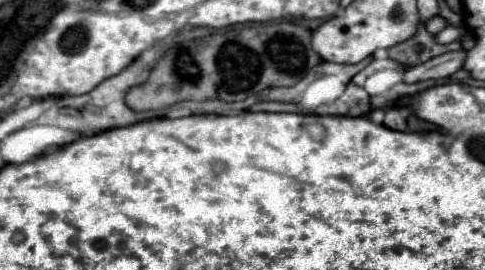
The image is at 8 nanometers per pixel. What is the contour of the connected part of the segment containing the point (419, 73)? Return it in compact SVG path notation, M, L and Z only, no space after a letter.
M465 50L447 52L447 54L441 54L437 58L431 58L431 60L419 64L419 66L407 68L403 80L407 84L421 82L421 80L443 80L443 78L449 78L459 68L463 68L463 60L465 60Z

